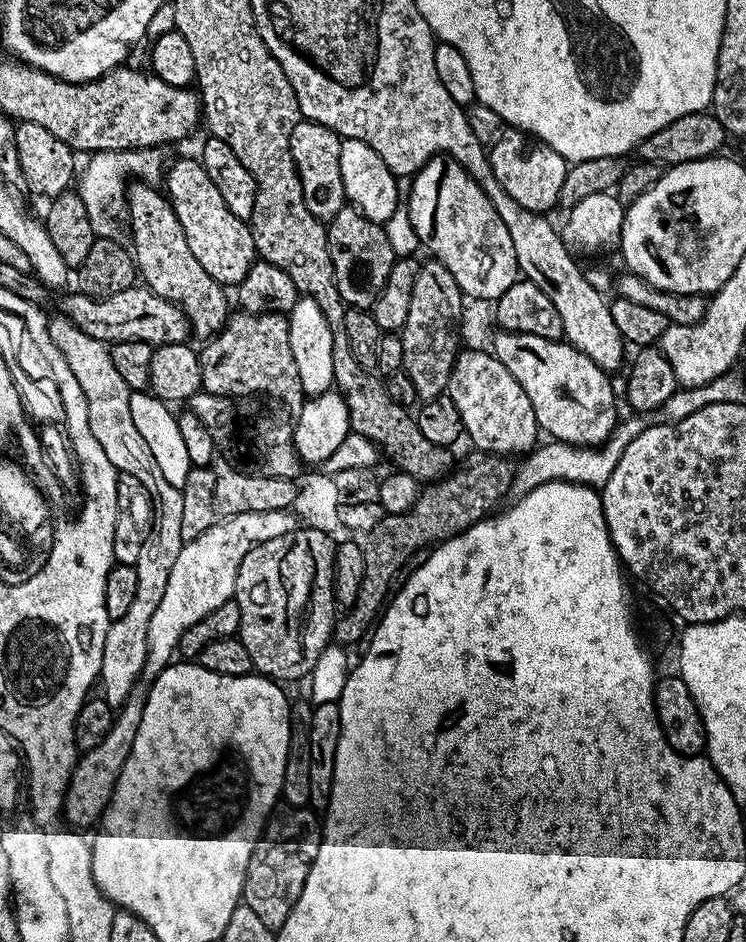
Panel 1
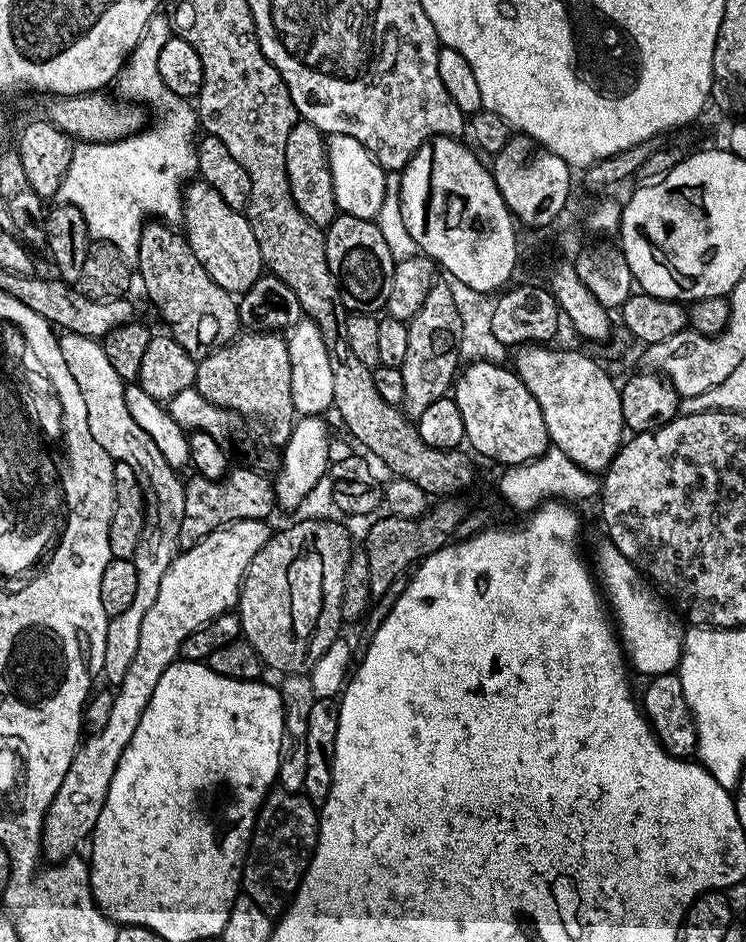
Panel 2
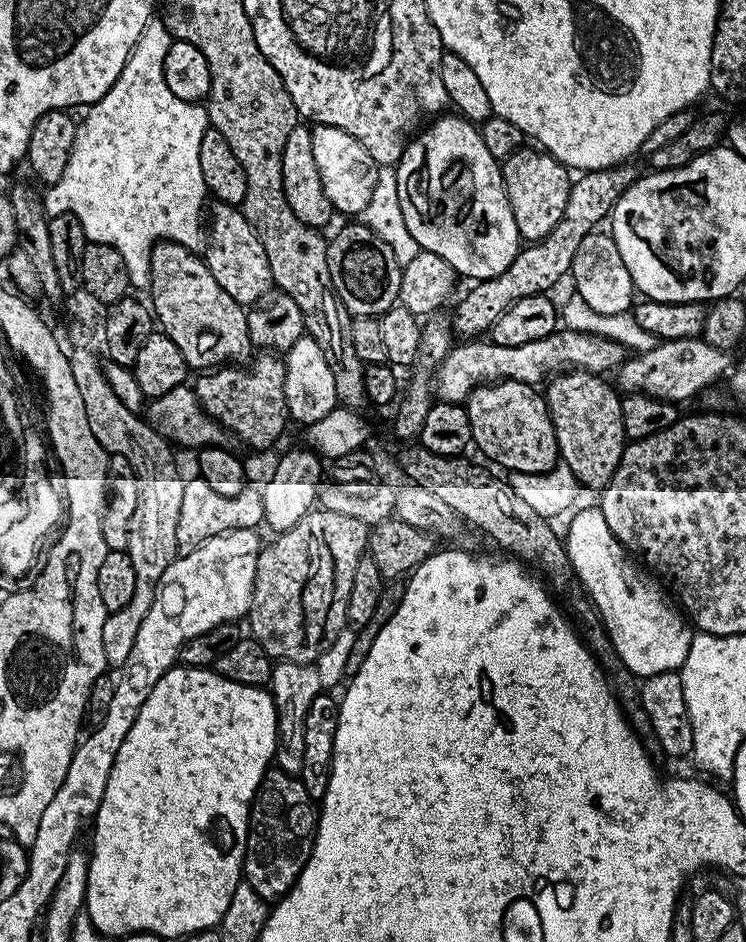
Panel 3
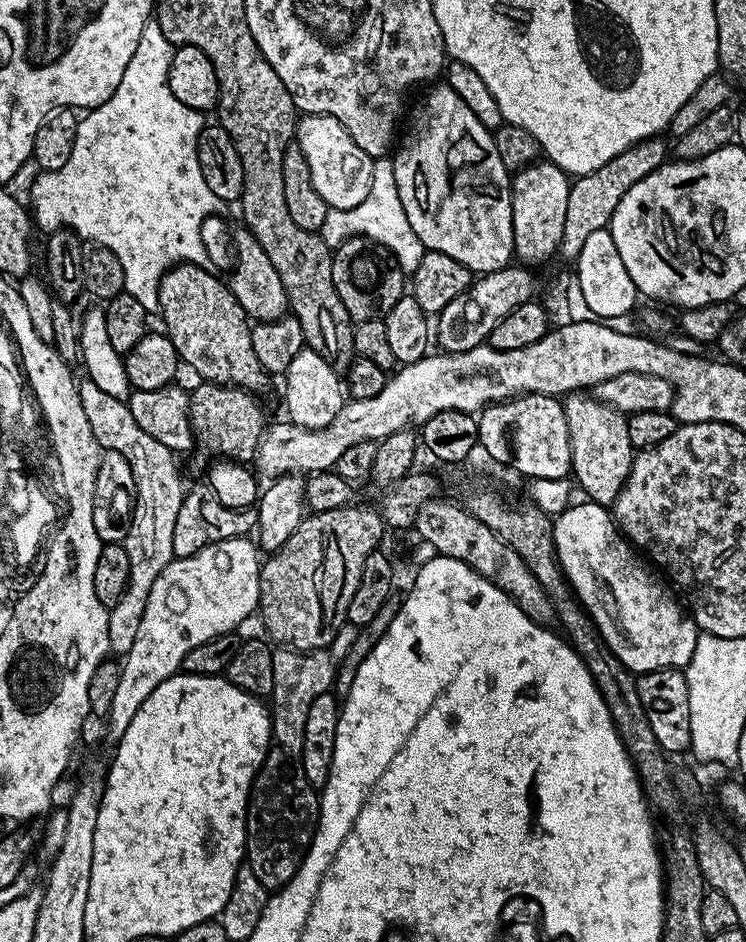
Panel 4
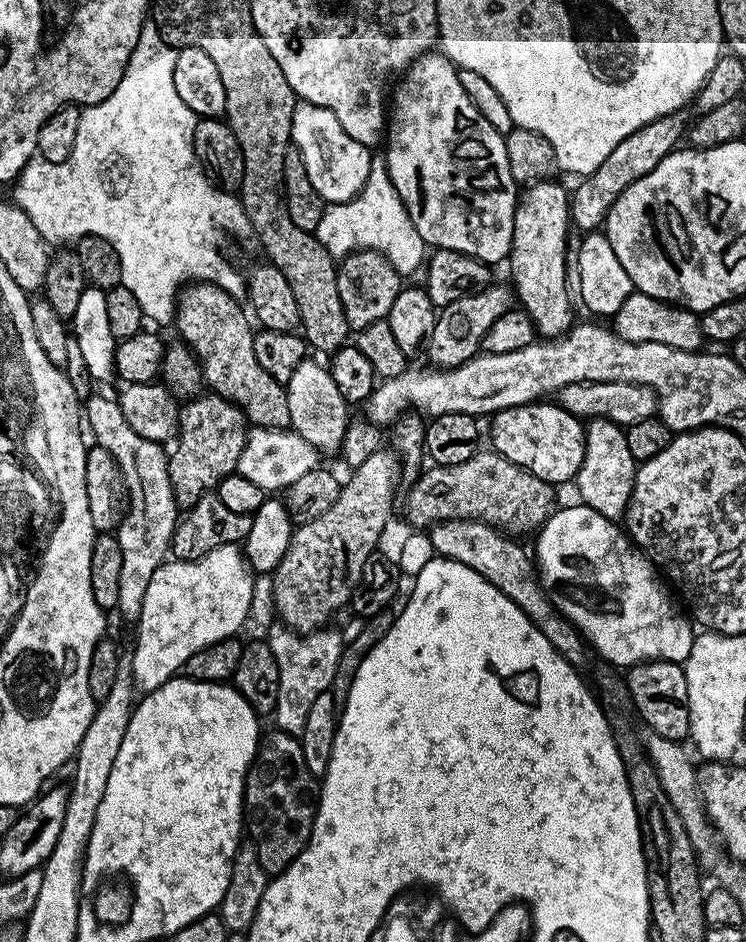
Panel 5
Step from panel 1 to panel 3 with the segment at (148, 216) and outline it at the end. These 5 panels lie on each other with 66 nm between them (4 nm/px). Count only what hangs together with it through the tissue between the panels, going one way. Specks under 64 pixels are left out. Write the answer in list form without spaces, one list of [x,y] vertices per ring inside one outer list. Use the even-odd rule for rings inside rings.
[[[166,240],[152,247],[152,278],[150,281],[150,307],[158,321],[159,331],[165,332],[182,350],[182,358],[186,358],[189,369],[215,370],[233,362],[244,362],[253,355],[252,339],[248,336],[248,314],[245,305],[234,302],[218,282],[214,282],[214,274],[210,274],[208,265],[193,249]]]

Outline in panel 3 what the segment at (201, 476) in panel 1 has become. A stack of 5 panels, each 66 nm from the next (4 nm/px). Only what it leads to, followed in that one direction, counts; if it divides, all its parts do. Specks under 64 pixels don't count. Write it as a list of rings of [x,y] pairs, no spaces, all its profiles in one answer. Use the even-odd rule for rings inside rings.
[[[185,479],[182,506],[178,510],[177,553],[181,556],[190,554],[194,550],[198,550],[198,546],[202,546],[202,542],[210,542],[210,538],[224,536],[230,530],[259,529],[264,524],[264,507],[260,494],[259,487],[246,486],[241,492],[234,494],[234,498],[226,498],[223,494],[217,494],[202,479]]]

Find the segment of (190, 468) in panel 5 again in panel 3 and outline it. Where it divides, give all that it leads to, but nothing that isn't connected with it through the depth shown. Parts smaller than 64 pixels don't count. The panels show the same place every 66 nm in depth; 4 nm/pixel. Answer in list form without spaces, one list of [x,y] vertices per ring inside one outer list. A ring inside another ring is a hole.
[[[260,354],[247,366],[221,366],[197,376],[200,377],[194,381],[194,387],[202,410],[242,443],[252,448],[268,448],[290,424],[284,393],[284,362],[279,355]]]

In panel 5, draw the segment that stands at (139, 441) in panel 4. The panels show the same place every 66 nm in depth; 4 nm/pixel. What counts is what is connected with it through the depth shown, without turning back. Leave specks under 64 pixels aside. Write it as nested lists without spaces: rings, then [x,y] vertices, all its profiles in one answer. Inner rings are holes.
[[[93,394],[82,408],[86,417],[86,428],[92,431],[92,436],[99,447],[110,450],[114,454],[116,464],[120,468],[123,487],[128,488],[128,500],[132,505],[128,508],[128,513],[123,513],[114,535],[116,541],[122,546],[122,582],[118,586],[118,612],[129,618],[140,615],[142,610],[142,598],[146,598],[146,586],[150,586],[150,578],[154,578],[154,570],[158,570],[160,564],[169,559],[172,547],[172,535],[178,523],[178,505],[172,487],[170,486],[170,476],[168,474],[167,451],[152,440],[142,438],[142,434],[134,434],[134,429],[126,423],[126,418],[122,415],[119,399],[108,396]]]

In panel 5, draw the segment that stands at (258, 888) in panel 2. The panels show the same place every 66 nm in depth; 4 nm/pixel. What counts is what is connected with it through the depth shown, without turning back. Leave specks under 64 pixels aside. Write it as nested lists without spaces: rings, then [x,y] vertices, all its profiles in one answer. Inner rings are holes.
[[[279,730],[265,731],[260,746],[256,749],[256,759],[248,769],[244,783],[244,815],[246,832],[254,839],[258,862],[269,877],[285,872],[302,854],[312,836],[312,827],[316,821],[318,788],[302,758],[302,746],[297,737]]]

